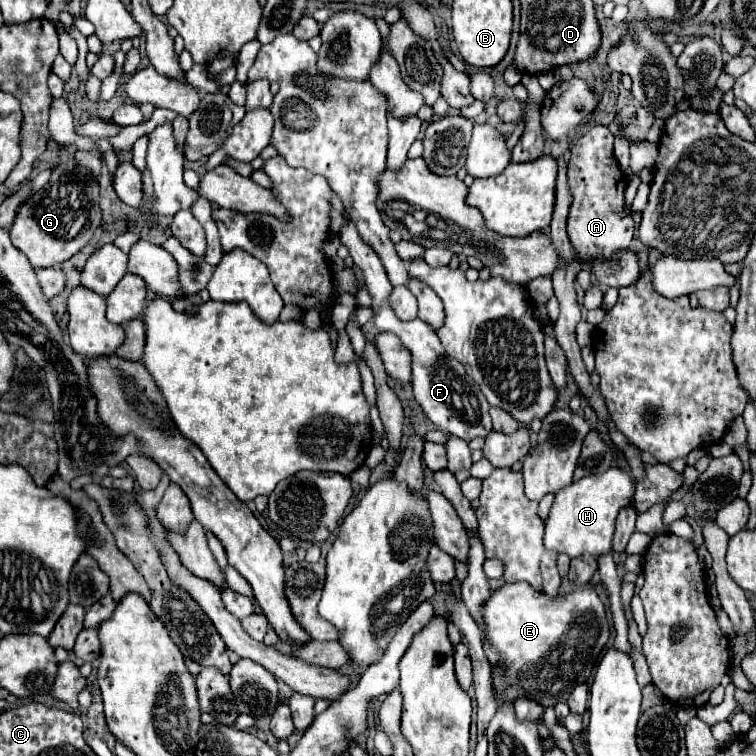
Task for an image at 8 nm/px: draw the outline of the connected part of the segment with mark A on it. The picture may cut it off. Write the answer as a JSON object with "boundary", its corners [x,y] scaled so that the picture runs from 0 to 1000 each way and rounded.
{"boundary":[[[796,164],[783,167],[772,180],[757,193],[757,206],[751,214],[751,241],[757,251],[757,275],[751,286],[751,312],[765,331],[765,336],[812,336],[833,325],[839,312],[839,294],[831,286],[823,286],[825,278],[825,251],[831,233],[823,228],[817,212],[810,201],[812,180]]]}

